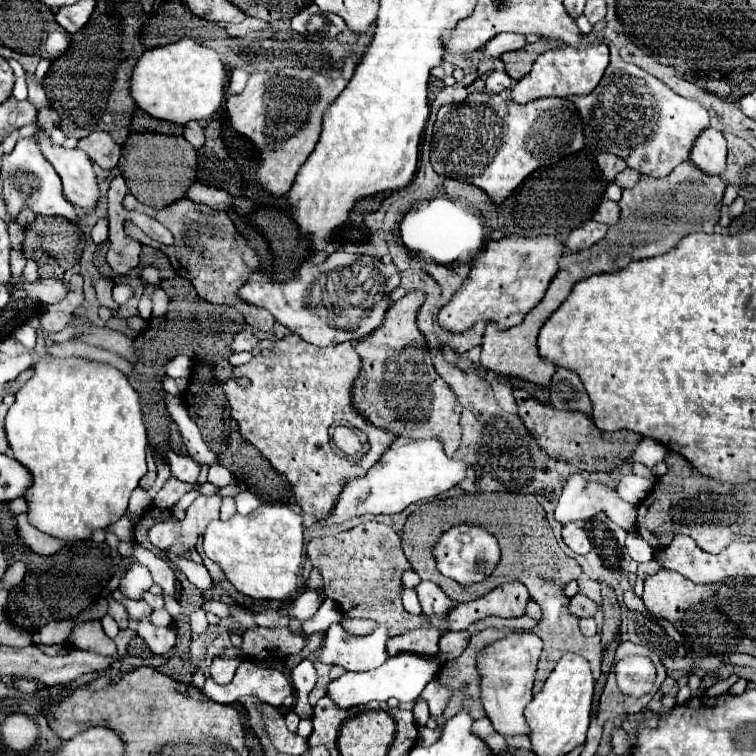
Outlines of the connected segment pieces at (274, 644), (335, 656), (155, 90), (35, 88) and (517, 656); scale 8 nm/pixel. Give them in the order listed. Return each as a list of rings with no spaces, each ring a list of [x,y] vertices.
[[[288,626],[280,628],[256,628],[256,630],[246,630],[242,634],[242,650],[244,654],[258,654],[260,650],[270,650],[272,654],[280,652],[284,656],[298,654],[306,646],[304,634],[294,634],[290,632]]]
[[[332,624],[324,636],[324,646],[316,652],[316,660],[324,664],[344,666],[348,672],[378,668],[386,662],[386,628],[378,626],[368,636],[350,636],[340,624]]]
[[[178,40],[160,48],[146,50],[134,66],[130,80],[130,96],[136,106],[154,118],[174,124],[186,124],[190,120],[210,120],[220,112],[226,94],[226,68],[220,56],[194,40]]]
[[[30,76],[26,78],[26,84],[28,84],[28,100],[36,106],[36,110],[48,106],[48,98],[44,94],[44,88],[42,84],[36,84],[36,82],[30,82]]]
[[[514,634],[488,644],[478,652],[478,674],[480,674],[480,698],[486,716],[502,736],[528,734],[524,720],[524,708],[532,700],[532,684],[536,678],[536,664],[542,652],[542,640],[534,634]]]

